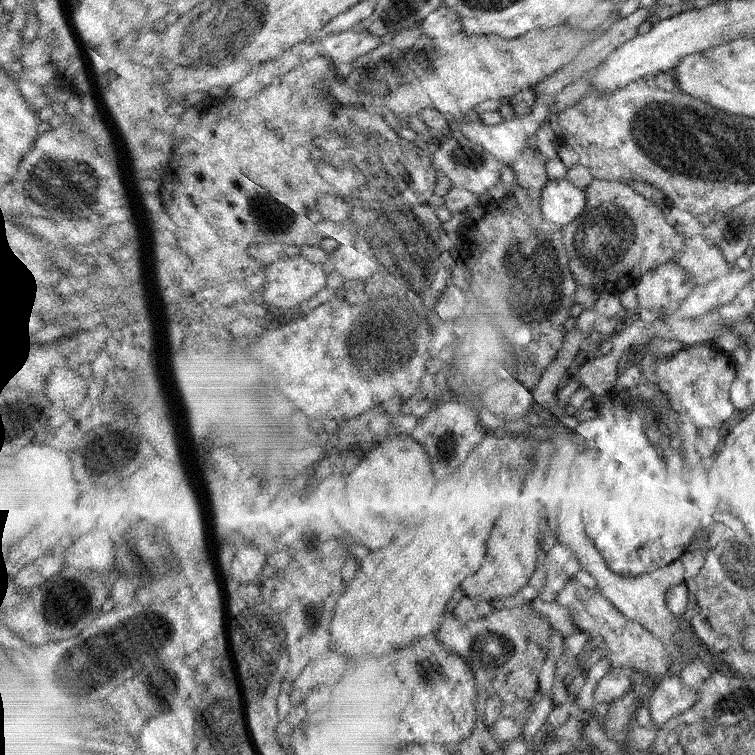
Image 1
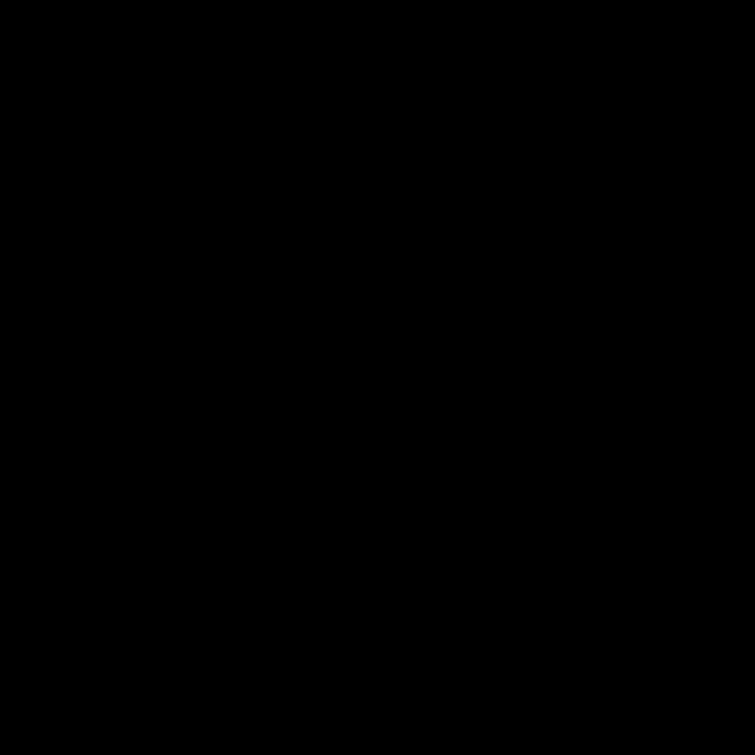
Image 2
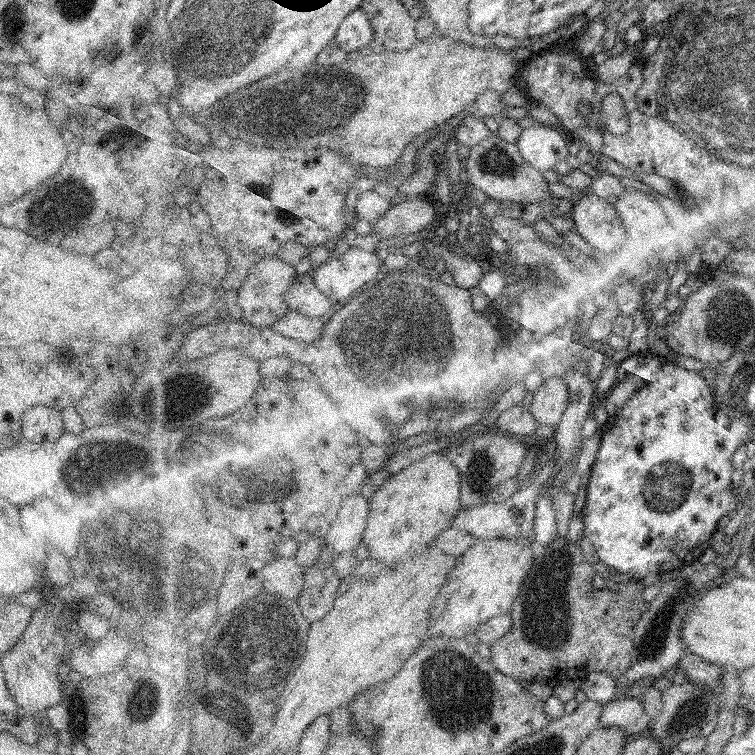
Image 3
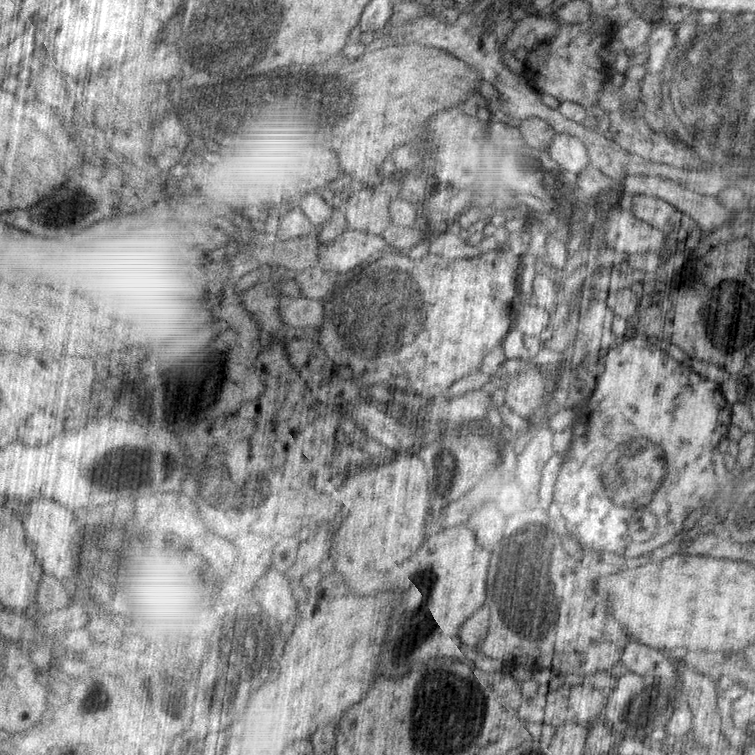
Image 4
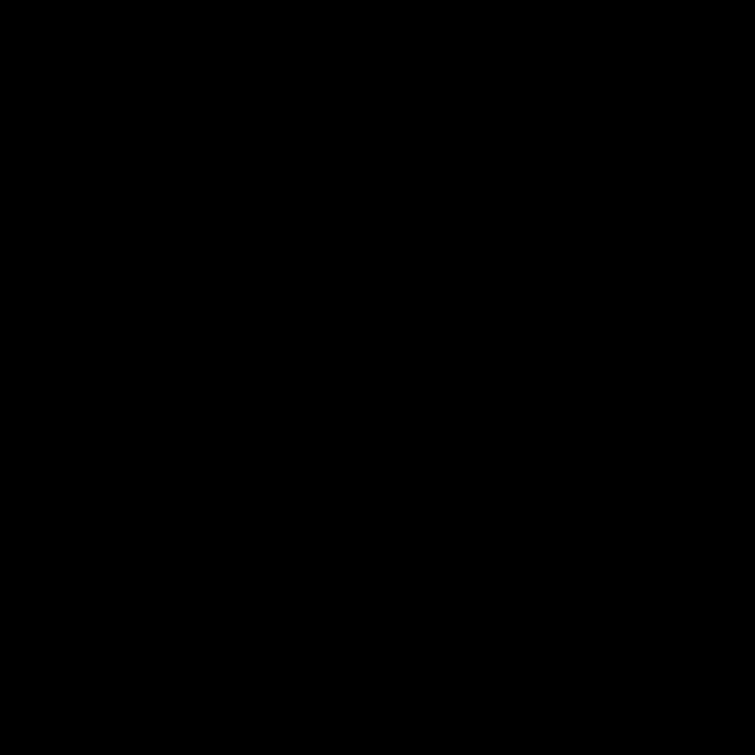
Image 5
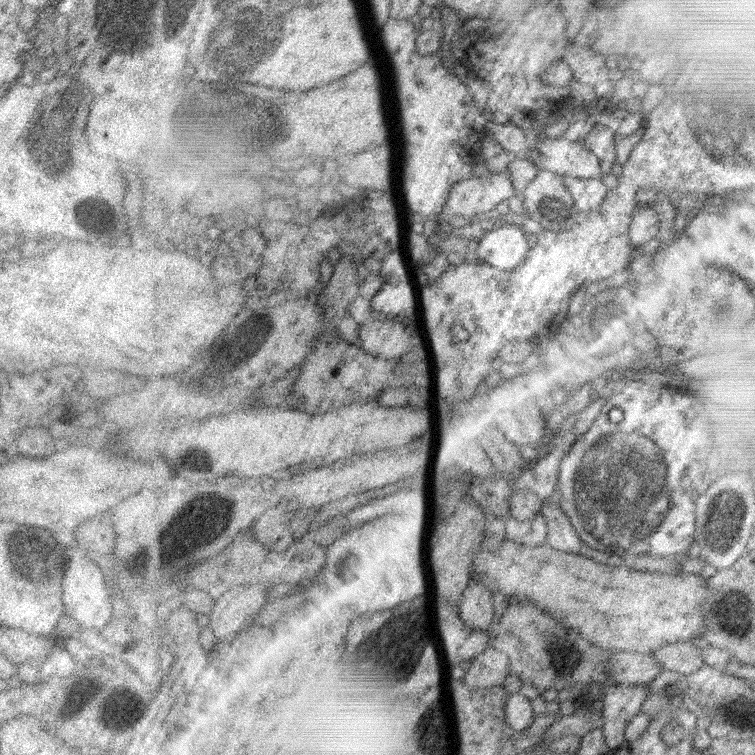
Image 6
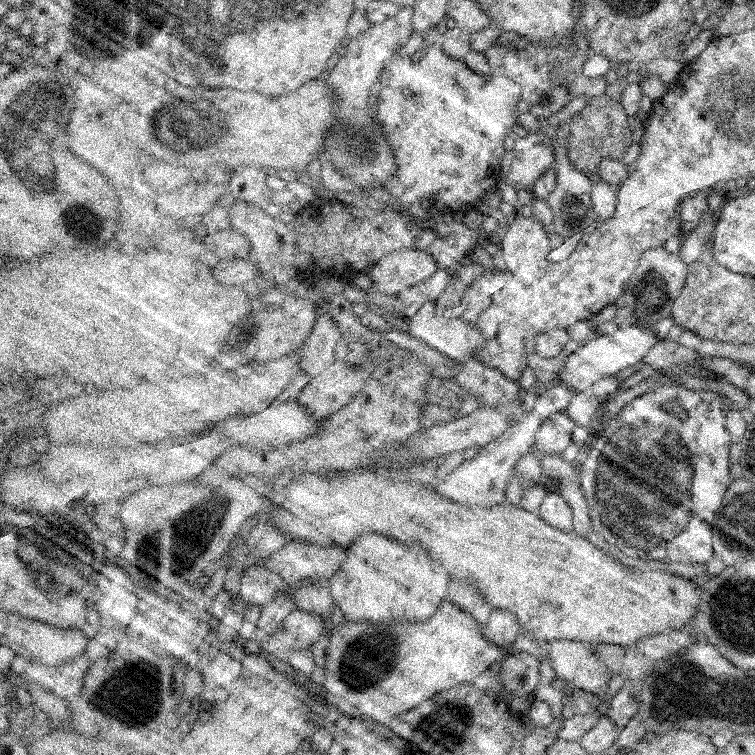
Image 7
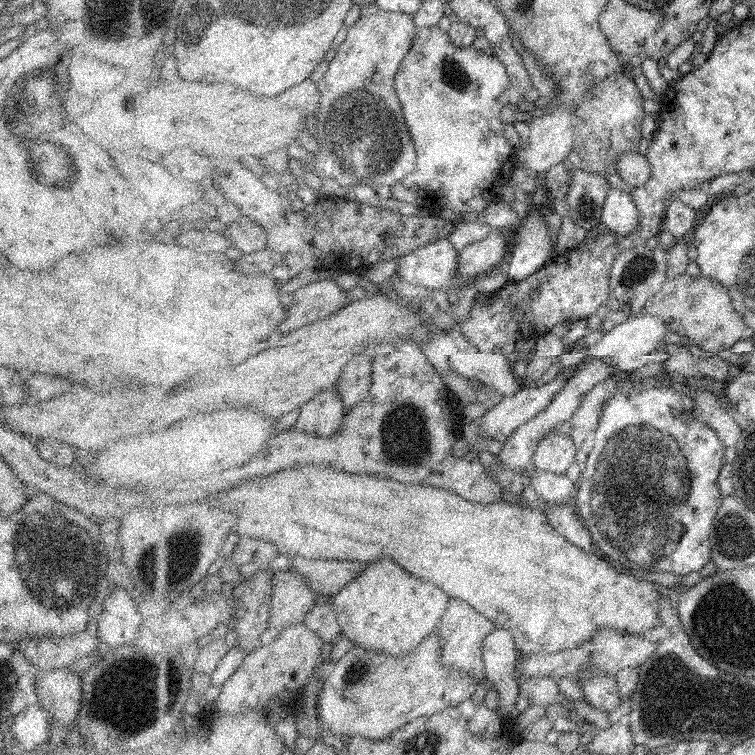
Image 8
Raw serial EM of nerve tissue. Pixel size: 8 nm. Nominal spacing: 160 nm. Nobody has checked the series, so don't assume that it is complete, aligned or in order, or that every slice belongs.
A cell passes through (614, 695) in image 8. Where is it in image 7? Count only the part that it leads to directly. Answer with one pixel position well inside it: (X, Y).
(576, 664)

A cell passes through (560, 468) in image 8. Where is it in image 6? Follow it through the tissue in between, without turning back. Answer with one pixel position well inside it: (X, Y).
(526, 427)

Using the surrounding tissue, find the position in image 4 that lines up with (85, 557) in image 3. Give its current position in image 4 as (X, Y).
(71, 562)

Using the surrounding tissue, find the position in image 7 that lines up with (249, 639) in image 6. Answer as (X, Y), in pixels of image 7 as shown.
(255, 626)

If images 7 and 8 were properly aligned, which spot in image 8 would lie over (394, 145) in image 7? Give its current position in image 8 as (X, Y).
(397, 137)

